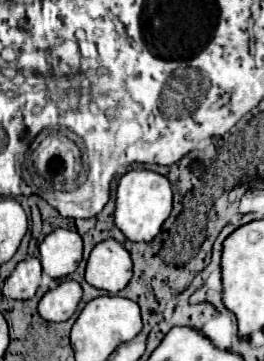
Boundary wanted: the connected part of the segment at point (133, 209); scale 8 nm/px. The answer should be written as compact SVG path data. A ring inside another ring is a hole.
M132 169L122 175L116 191L116 211L114 221L116 227L130 239L130 241L152 241L162 223L168 219L172 211L172 189L170 181L154 171L148 169Z

